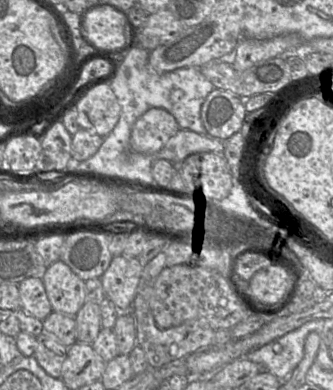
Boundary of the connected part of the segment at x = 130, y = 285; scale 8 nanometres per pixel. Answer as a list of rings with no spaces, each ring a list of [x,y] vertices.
[[[113,257],[101,276],[105,295],[121,312],[129,312],[138,292],[144,265],[138,258]]]

